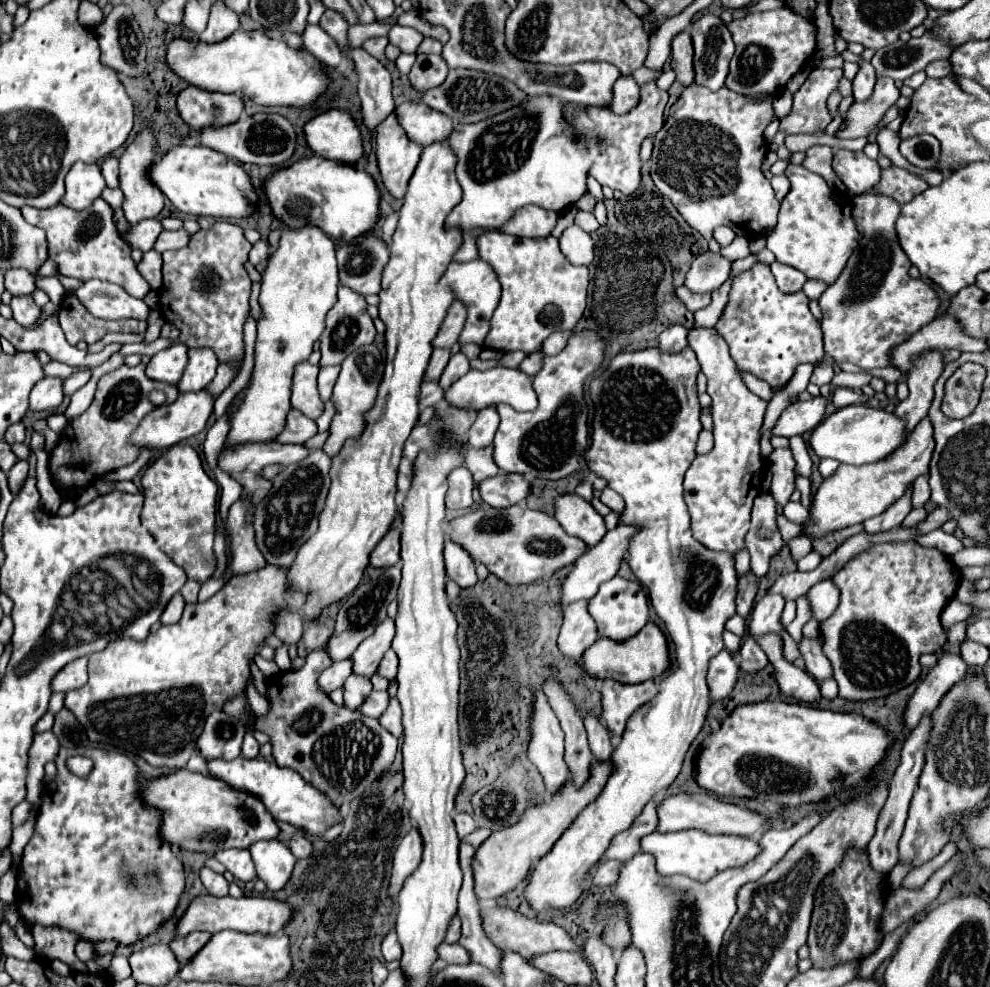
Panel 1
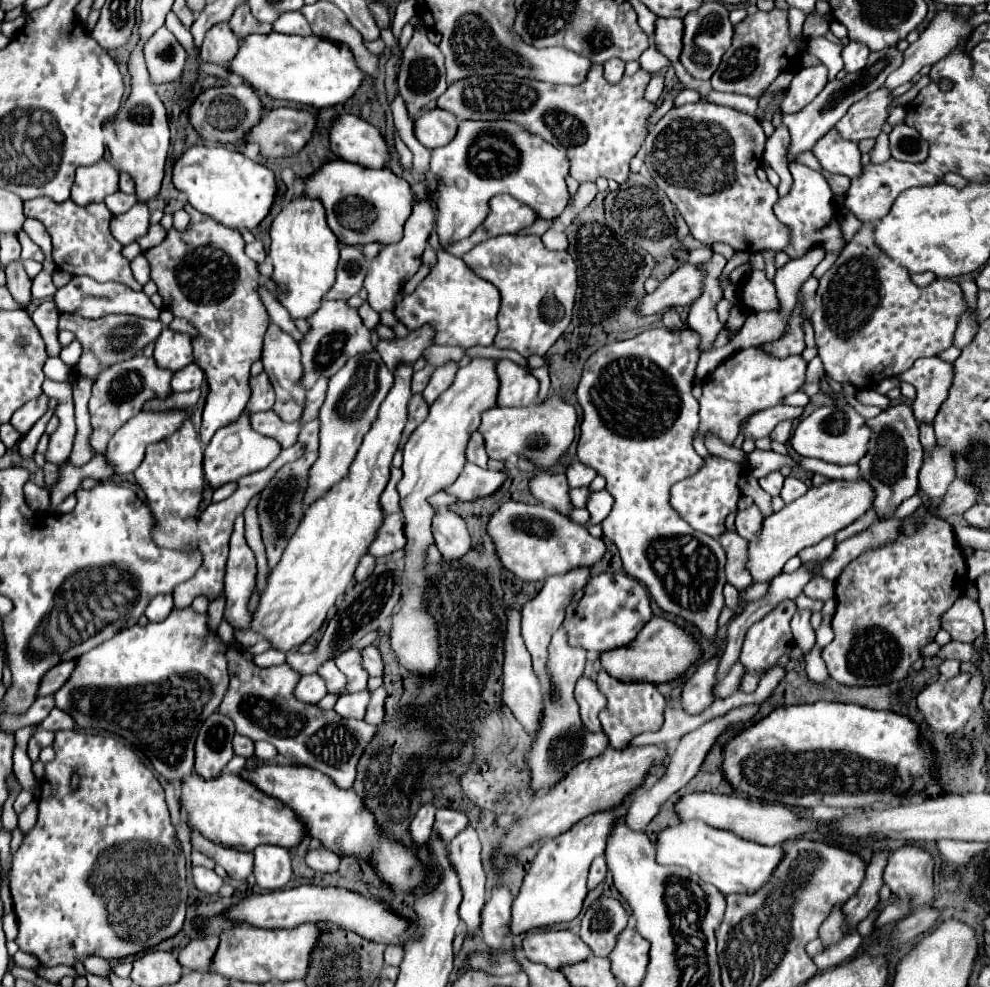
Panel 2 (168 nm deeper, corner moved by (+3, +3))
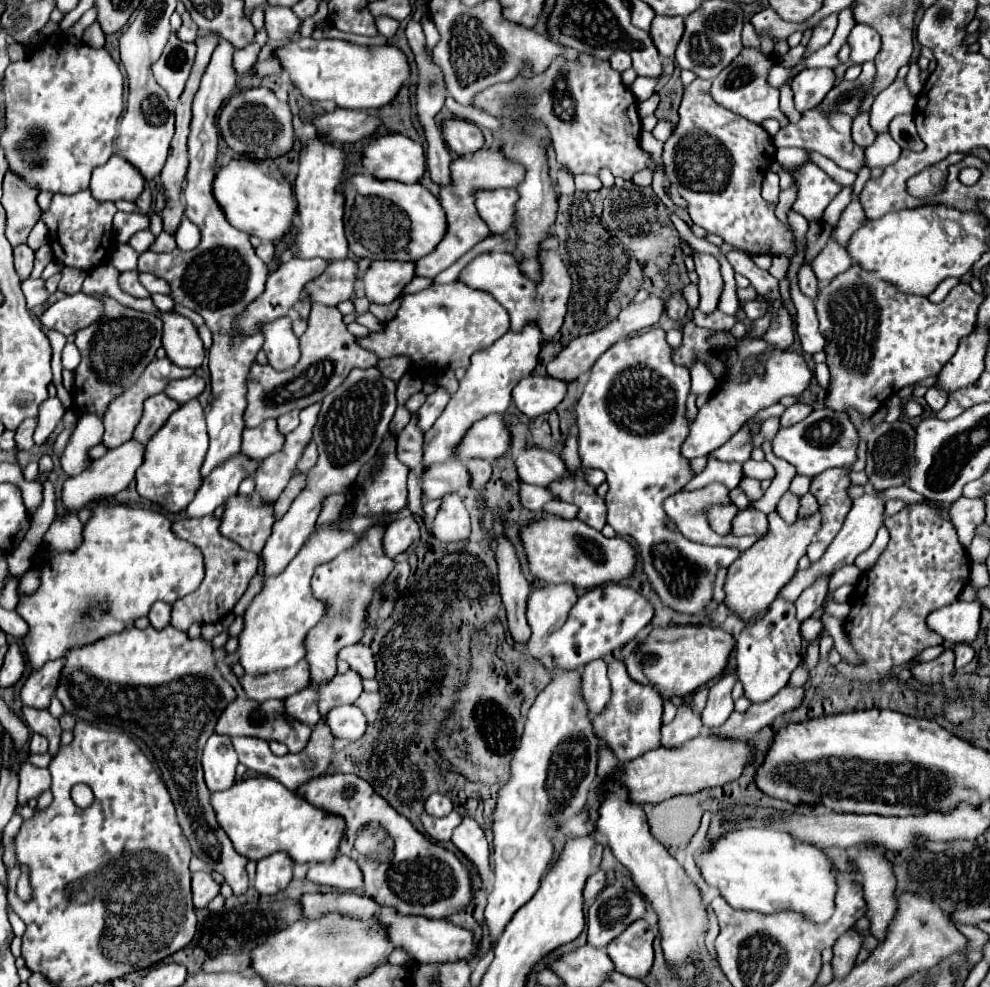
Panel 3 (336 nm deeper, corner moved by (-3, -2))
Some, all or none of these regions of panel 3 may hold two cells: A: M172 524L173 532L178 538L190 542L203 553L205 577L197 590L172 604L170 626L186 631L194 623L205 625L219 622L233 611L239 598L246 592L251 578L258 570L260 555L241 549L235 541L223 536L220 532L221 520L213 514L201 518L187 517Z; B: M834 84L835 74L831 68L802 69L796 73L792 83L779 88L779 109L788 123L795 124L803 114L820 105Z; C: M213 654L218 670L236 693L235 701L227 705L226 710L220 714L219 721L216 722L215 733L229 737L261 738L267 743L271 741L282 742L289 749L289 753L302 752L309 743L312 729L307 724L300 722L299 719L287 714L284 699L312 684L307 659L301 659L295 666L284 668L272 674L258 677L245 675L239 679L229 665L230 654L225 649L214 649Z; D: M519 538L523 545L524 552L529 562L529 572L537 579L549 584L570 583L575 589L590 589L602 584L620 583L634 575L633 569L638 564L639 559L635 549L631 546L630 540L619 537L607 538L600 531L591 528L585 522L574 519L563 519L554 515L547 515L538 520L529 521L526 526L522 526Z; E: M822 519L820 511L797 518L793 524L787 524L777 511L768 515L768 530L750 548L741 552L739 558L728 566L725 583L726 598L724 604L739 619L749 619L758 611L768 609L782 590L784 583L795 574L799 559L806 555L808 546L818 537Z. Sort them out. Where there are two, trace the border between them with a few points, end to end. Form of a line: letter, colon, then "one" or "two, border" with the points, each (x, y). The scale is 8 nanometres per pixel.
A: one
B: two, border (791, 83), (789, 85), (792, 89), (793, 105), (802, 114)
C: two, border (240, 679), (240, 685), (254, 699), (264, 700), (270, 697), (283, 699)
D: one
E: one

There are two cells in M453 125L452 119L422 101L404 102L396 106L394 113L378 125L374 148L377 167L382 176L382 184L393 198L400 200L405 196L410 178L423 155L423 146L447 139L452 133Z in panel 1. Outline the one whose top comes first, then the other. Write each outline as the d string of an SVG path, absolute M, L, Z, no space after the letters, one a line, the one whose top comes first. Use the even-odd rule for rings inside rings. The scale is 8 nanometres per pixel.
M404 102L394 109L397 121L408 138L426 146L447 139L453 129L453 120L420 102Z
M393 113L378 125L374 149L382 184L393 198L402 199L420 163L423 146L408 138Z

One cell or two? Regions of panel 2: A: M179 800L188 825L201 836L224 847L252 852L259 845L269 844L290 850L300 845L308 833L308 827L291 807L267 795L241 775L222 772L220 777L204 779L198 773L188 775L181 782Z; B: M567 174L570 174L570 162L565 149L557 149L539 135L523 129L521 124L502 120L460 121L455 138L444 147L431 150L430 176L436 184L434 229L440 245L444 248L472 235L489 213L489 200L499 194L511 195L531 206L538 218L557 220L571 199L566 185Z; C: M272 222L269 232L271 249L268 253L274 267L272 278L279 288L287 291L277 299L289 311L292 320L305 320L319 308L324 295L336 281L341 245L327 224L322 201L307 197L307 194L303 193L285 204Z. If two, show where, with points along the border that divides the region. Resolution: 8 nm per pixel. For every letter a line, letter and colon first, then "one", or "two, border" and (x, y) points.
A: one
B: one
C: one

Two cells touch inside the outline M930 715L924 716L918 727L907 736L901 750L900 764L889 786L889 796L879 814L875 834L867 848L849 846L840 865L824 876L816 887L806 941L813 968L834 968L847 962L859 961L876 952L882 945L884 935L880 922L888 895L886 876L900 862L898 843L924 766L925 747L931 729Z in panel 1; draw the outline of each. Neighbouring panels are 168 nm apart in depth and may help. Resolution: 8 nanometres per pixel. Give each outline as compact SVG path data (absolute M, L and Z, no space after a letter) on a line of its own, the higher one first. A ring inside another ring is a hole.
M927 714L927 716L924 716L920 724L918 724L918 727L912 730L912 733L907 736L907 740L901 750L900 756L902 758L900 759L900 764L896 768L889 786L889 796L884 803L884 808L882 808L879 814L875 834L867 845L869 863L874 870L882 874L889 874L891 872L890 870L894 868L894 865L900 862L898 843L905 828L912 795L914 795L914 791L917 788L918 779L924 766L925 747L931 729L930 715Z
M849 846L840 865L818 883L806 941L813 968L834 968L859 961L882 945L884 935L880 922L888 895L886 876L872 868L867 848Z

